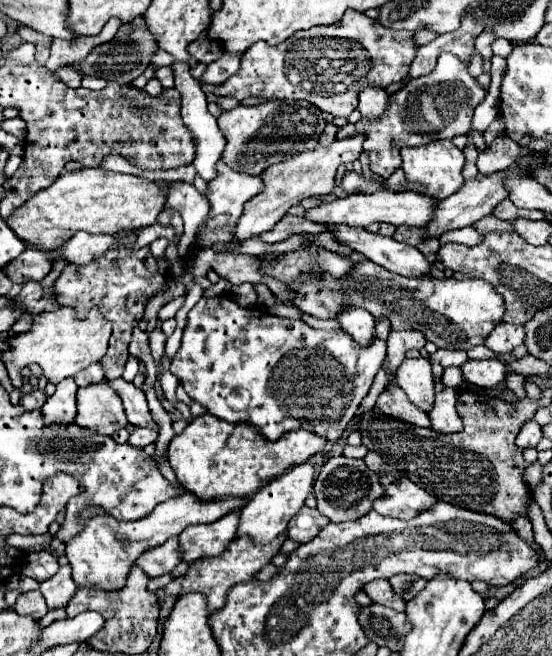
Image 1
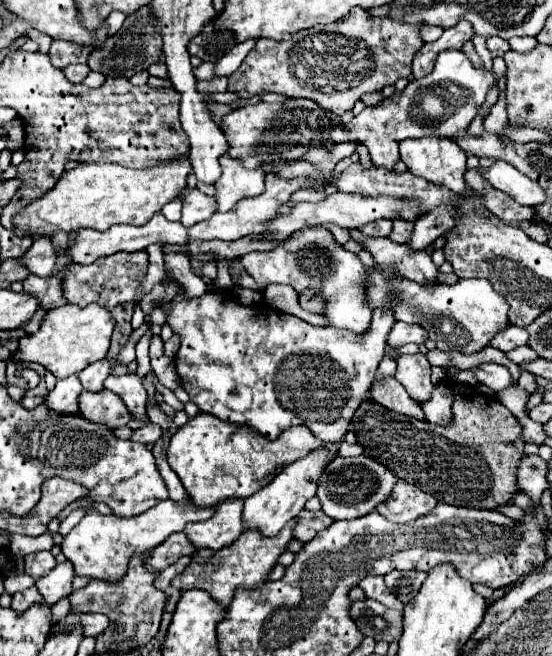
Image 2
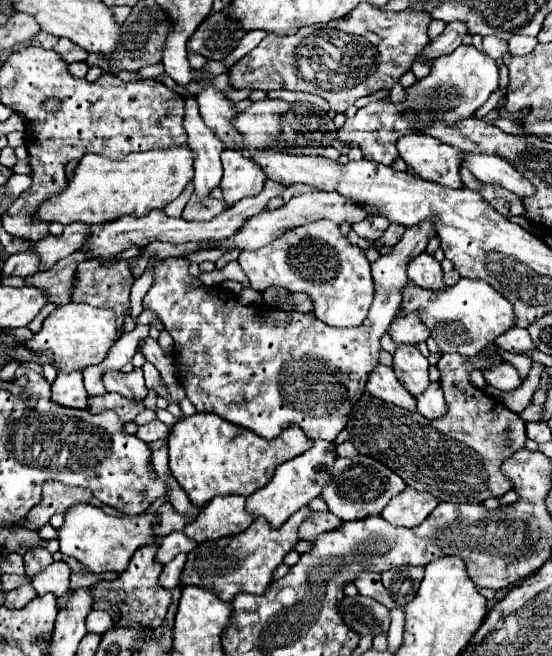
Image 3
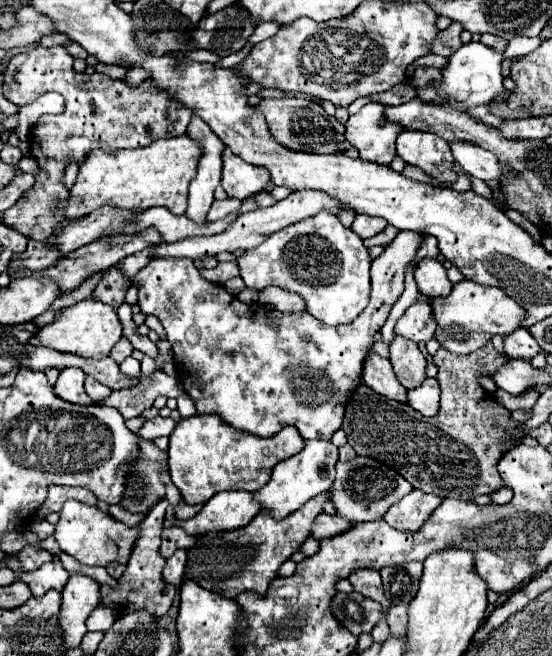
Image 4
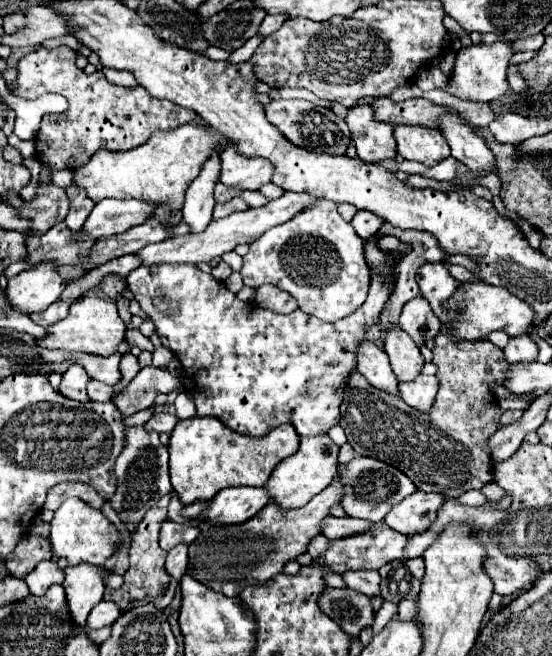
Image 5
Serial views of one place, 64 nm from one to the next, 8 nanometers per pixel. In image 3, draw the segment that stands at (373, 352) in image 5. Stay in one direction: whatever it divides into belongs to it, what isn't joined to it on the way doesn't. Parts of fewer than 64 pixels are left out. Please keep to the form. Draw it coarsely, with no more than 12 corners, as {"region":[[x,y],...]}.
{"region":[[376,364],[366,390],[400,408],[416,410],[416,400],[396,380],[390,366]]}

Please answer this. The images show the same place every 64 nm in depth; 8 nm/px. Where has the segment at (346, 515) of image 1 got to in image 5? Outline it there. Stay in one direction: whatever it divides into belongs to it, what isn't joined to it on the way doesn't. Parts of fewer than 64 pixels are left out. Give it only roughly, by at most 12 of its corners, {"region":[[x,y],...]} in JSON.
{"region":[[354,456],[338,466],[352,518],[382,522],[416,486],[404,472]]}

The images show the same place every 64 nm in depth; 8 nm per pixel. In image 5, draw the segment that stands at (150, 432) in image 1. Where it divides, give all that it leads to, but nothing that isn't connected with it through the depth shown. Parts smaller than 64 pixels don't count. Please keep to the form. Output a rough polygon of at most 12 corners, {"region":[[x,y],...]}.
{"region":[[156,412],[146,428],[170,434],[178,424],[176,414]]}

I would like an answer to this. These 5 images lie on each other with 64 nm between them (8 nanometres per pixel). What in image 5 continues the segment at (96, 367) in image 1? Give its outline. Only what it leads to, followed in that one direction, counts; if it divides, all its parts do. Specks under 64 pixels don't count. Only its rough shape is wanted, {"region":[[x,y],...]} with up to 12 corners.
{"region":[[91,379],[87,386],[90,400],[108,402],[112,386]]}

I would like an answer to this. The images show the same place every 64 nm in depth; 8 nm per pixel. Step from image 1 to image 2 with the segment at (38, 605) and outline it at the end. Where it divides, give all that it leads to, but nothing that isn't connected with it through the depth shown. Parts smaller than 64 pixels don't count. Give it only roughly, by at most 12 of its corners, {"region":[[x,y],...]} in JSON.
{"region":[[32,586],[12,596],[12,608],[24,612],[40,602],[40,592]]}

